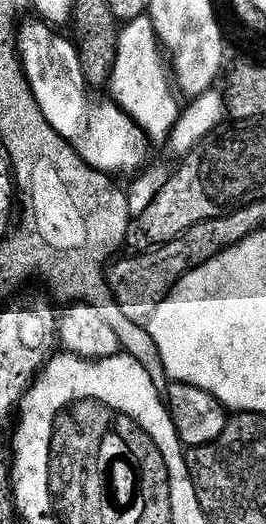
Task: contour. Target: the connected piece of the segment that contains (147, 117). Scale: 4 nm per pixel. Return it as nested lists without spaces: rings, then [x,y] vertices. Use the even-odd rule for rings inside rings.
[[[151,18],[132,19],[120,30],[115,63],[111,67],[109,90],[115,94],[114,100],[131,114],[141,127],[153,135],[155,133],[163,137],[170,136],[180,116],[180,96],[173,86],[173,75],[165,62],[159,34],[155,32],[155,23]]]

